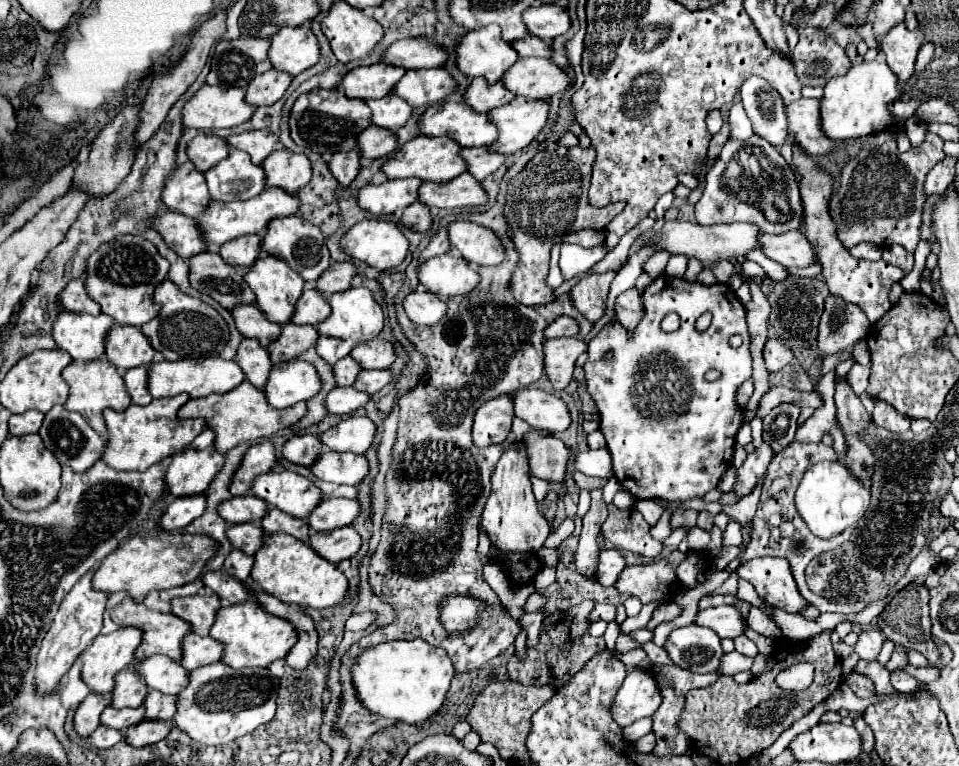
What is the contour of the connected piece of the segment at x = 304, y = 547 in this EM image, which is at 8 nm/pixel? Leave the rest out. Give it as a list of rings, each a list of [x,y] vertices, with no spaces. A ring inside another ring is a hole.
[[[284,533],[268,535],[266,545],[258,551],[254,559],[256,563],[250,577],[258,583],[262,591],[274,595],[282,603],[288,603],[288,605],[294,603],[294,605],[300,605],[302,609],[308,609],[308,607],[326,609],[326,607],[340,605],[348,593],[346,575],[334,563],[314,553],[314,549],[308,543],[298,541],[290,535],[284,535]]]

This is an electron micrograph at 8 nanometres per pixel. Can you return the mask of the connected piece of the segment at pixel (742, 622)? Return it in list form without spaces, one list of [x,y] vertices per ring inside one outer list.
[[[720,605],[720,607],[710,607],[704,611],[698,611],[698,617],[694,623],[716,631],[722,639],[724,637],[734,639],[734,637],[742,635],[744,629],[748,627],[748,621],[734,605]]]

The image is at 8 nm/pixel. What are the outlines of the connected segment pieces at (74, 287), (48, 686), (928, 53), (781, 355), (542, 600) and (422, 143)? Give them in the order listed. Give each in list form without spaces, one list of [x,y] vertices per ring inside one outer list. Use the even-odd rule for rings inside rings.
[[[84,279],[70,281],[70,285],[66,285],[66,289],[58,295],[58,301],[66,311],[90,313],[90,315],[98,315],[100,313],[100,305],[94,299],[90,299],[88,293],[86,293]]]
[[[90,569],[86,573],[86,577],[82,577],[82,581],[78,581],[68,591],[68,595],[60,603],[60,609],[52,621],[50,631],[46,633],[46,637],[42,641],[42,647],[38,653],[38,667],[36,667],[36,691],[38,693],[52,691],[58,685],[58,681],[62,679],[62,675],[74,665],[76,657],[96,639],[96,635],[102,629],[102,617],[104,617],[110,595],[96,591],[90,585],[92,577],[94,577],[94,569]]]
[[[924,43],[920,47],[918,59],[916,59],[916,71],[924,71],[926,65],[932,61],[932,57],[934,57],[934,45],[932,43]]]
[[[768,339],[764,345],[764,361],[770,373],[780,371],[788,363],[792,363],[792,351],[788,351],[778,339]]]
[[[534,591],[534,593],[528,597],[524,609],[526,609],[526,611],[542,611],[542,609],[546,607],[546,603],[548,603],[548,597]]]
[[[418,135],[416,139],[408,141],[400,151],[394,153],[394,157],[382,167],[382,171],[388,175],[388,179],[406,179],[406,177],[418,177],[422,181],[452,181],[454,177],[468,171],[468,165],[458,157],[462,147],[458,143],[450,141],[450,137],[426,137]]]

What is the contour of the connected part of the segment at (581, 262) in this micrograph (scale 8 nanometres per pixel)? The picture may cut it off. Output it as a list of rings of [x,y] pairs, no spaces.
[[[562,243],[560,247],[560,269],[564,279],[570,279],[578,273],[588,271],[594,263],[598,263],[600,259],[606,257],[606,245],[596,245],[590,249],[584,249],[580,245],[572,245],[572,243]]]

